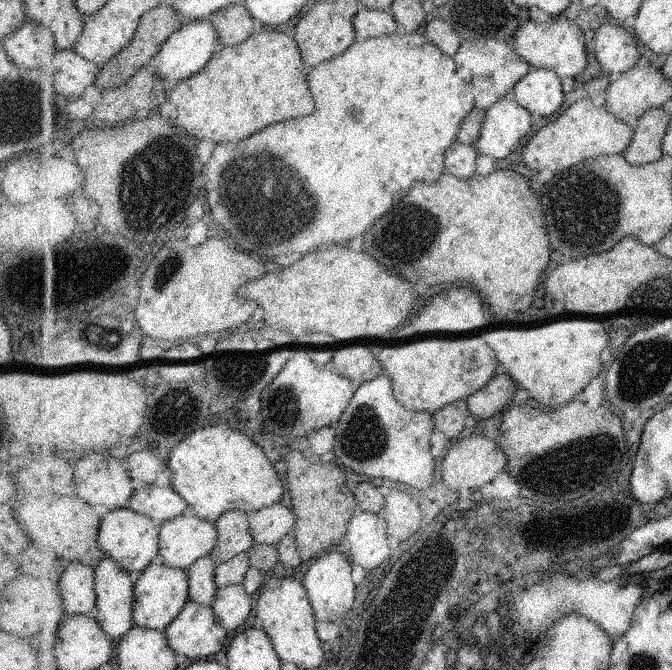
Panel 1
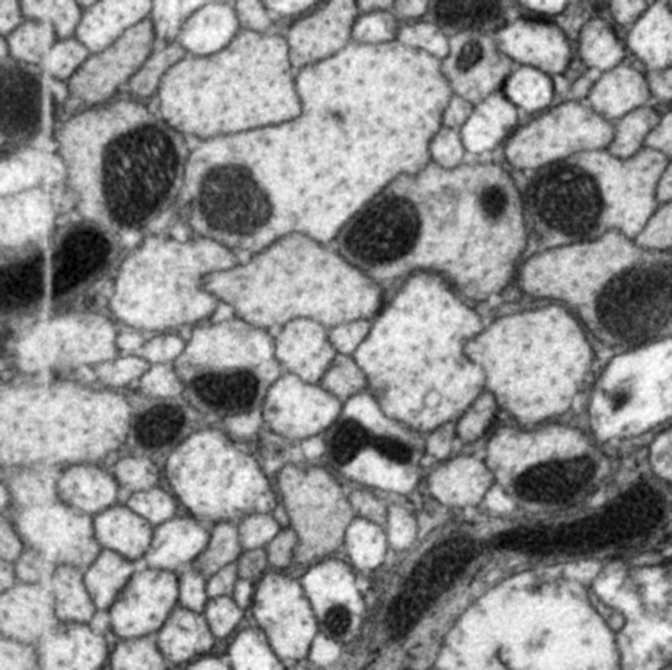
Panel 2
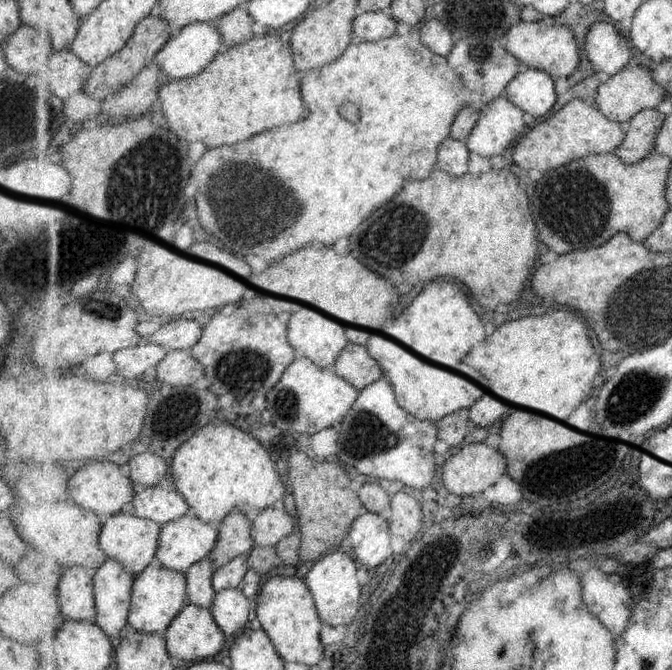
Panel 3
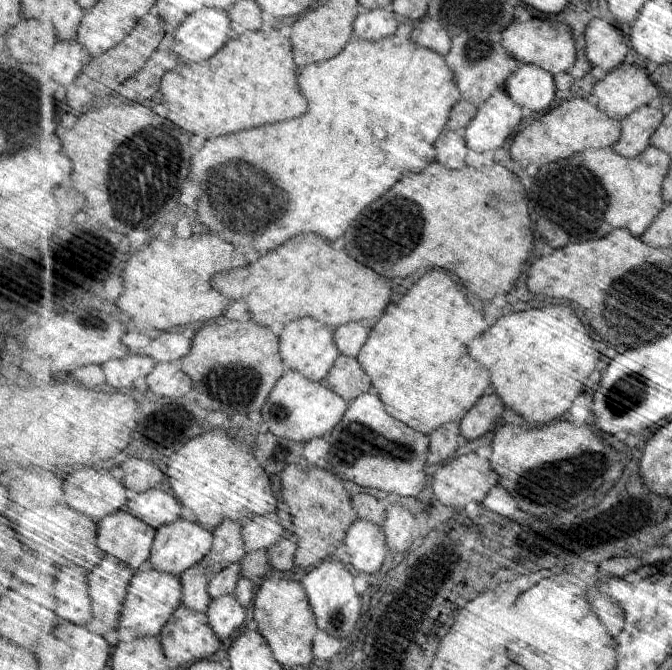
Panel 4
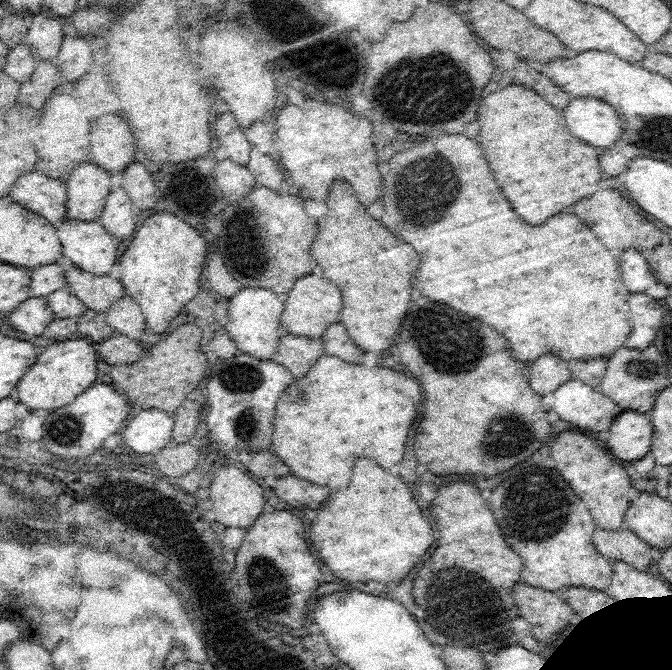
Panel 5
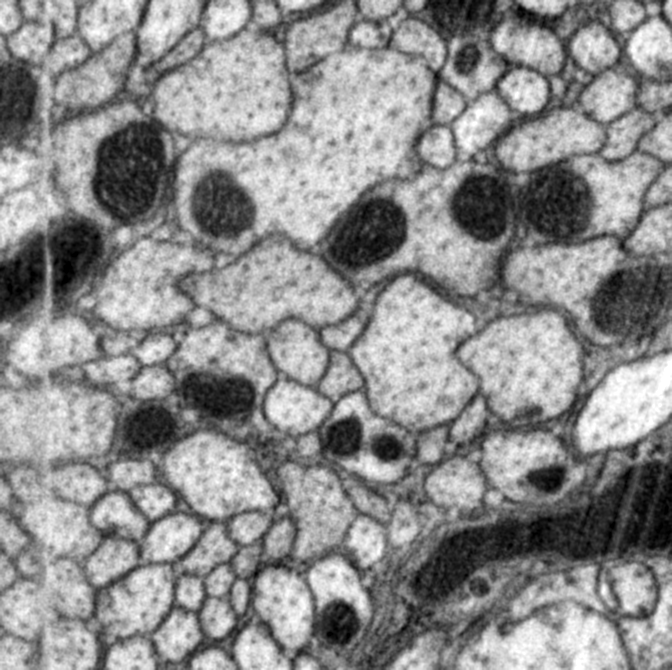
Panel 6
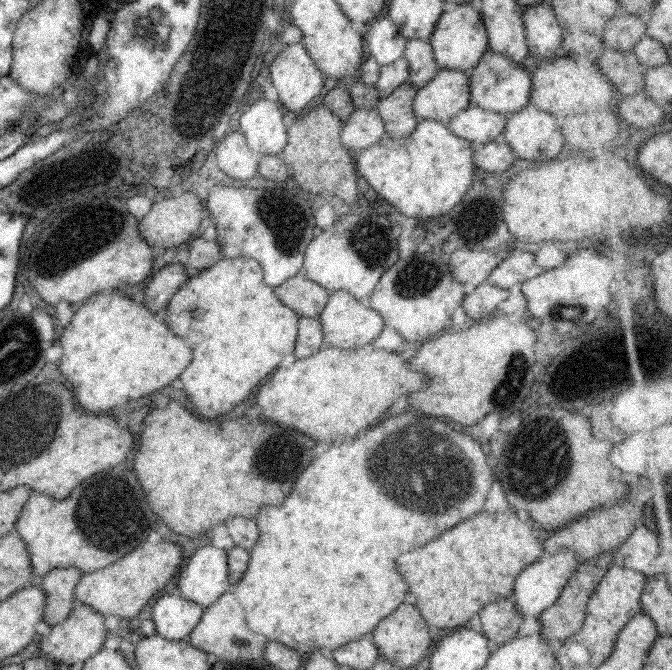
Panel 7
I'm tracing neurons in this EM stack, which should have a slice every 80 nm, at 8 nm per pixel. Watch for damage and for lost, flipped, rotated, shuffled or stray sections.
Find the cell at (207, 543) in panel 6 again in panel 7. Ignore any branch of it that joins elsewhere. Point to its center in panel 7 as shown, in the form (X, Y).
(396, 115)

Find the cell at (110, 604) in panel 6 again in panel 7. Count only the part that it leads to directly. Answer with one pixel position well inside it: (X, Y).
(457, 38)

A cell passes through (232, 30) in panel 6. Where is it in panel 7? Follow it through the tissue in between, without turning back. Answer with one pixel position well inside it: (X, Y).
(536, 586)

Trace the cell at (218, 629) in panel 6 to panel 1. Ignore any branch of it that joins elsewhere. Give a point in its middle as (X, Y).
(233, 606)

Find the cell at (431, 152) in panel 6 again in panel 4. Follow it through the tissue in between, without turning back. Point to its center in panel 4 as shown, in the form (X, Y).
(451, 149)

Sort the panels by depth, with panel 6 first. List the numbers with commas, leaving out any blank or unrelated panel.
6, 5, 2, 4, 3, 1, 7

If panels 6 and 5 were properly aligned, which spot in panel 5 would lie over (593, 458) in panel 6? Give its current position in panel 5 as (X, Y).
(303, 618)

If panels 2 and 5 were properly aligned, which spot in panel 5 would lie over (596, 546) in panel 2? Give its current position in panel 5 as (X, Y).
(220, 649)

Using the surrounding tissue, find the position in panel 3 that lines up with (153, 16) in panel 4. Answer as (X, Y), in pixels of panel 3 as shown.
(150, 24)

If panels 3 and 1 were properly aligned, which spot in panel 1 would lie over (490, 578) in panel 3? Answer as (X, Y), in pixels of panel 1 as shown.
(485, 579)

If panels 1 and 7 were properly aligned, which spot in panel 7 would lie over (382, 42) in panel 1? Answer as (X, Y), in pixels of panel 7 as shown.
(342, 636)

